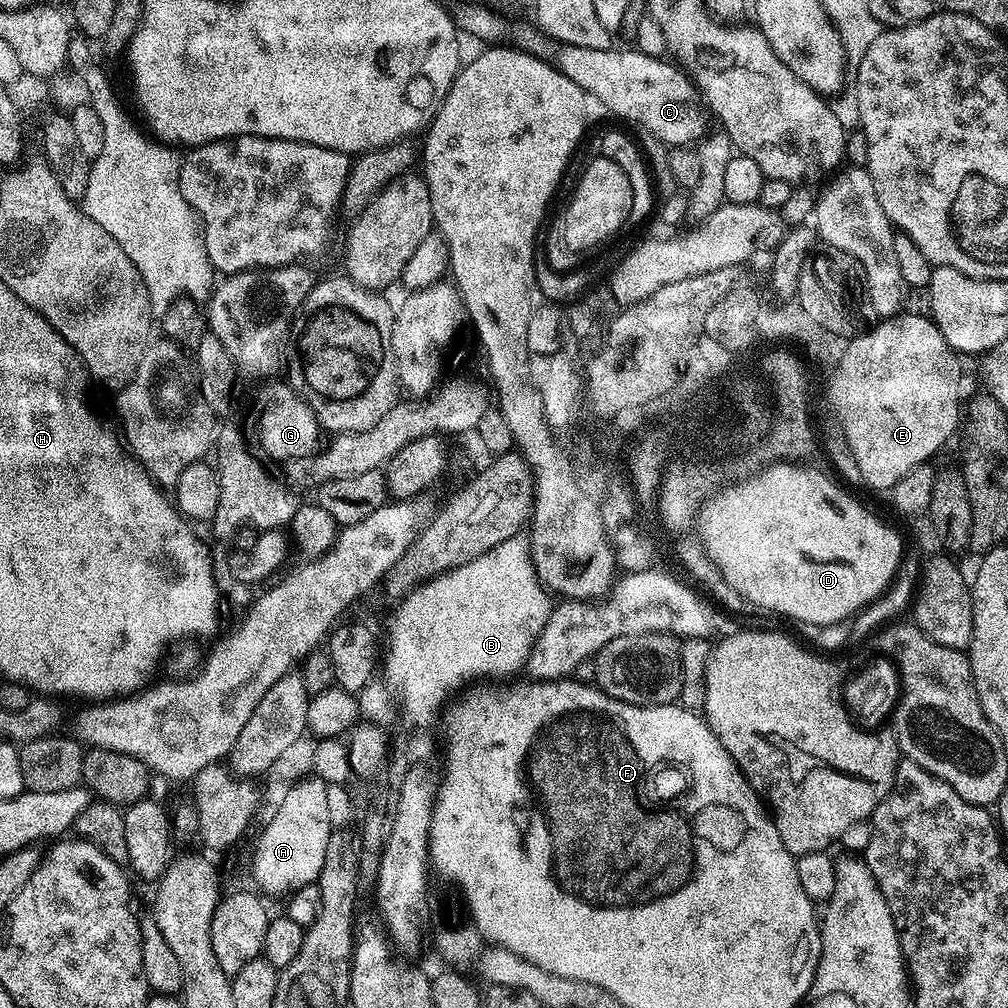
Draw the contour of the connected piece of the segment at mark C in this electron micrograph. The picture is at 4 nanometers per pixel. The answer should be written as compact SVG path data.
M564 46L559 51L560 58L554 63L560 72L595 103L597 100L605 104L618 119L637 124L642 131L669 146L688 146L691 140L701 139L706 112L700 92L683 67L667 64L667 59L650 57L637 50L603 52Z

